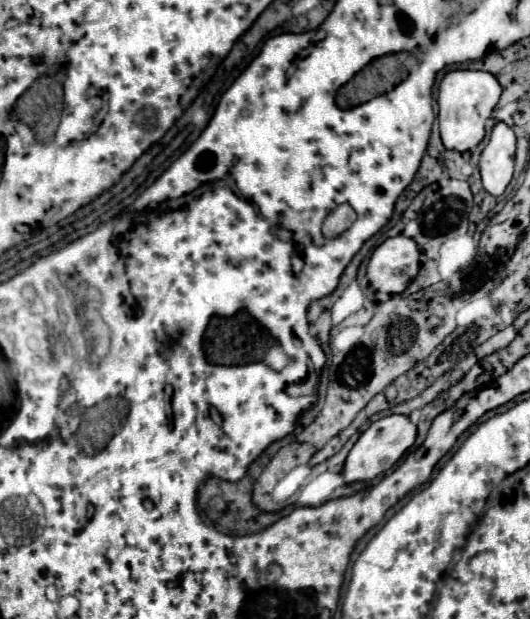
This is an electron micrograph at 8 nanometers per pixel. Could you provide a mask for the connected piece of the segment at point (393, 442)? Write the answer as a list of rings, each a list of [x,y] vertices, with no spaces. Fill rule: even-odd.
[[[389,415],[371,423],[369,429],[361,433],[359,441],[353,445],[353,449],[345,459],[345,465],[343,465],[345,483],[351,485],[357,481],[371,481],[377,475],[389,471],[403,457],[403,453],[413,445],[415,437],[417,437],[417,429],[405,415]]]

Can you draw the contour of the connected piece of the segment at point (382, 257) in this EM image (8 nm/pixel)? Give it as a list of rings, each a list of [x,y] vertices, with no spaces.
[[[405,235],[389,237],[371,255],[367,277],[375,291],[403,293],[419,271],[417,243]]]

